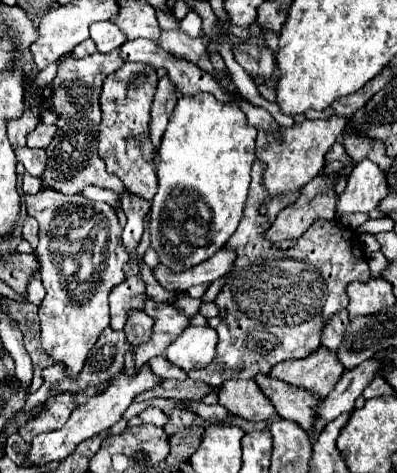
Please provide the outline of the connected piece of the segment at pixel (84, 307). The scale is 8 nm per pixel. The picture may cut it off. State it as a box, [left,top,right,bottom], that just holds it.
[24,189,128,379]

